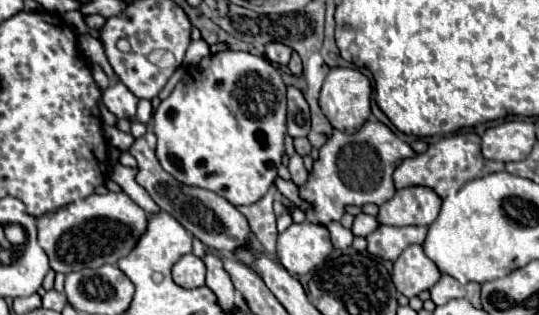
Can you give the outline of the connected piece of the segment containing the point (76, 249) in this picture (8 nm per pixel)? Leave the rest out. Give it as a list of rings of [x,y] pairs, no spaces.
[[[92,193],[82,201],[74,201],[56,211],[38,217],[38,245],[46,251],[50,267],[56,273],[72,273],[84,267],[100,267],[104,263],[116,263],[124,253],[136,245],[136,239],[144,231],[146,215],[124,193]]]

